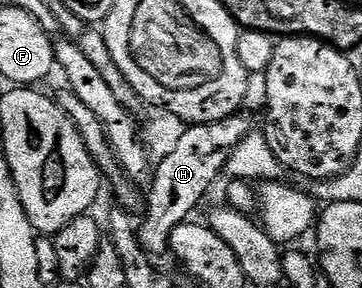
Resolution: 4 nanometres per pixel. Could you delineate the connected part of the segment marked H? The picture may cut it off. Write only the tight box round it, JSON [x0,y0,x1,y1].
[138,115,249,259]

